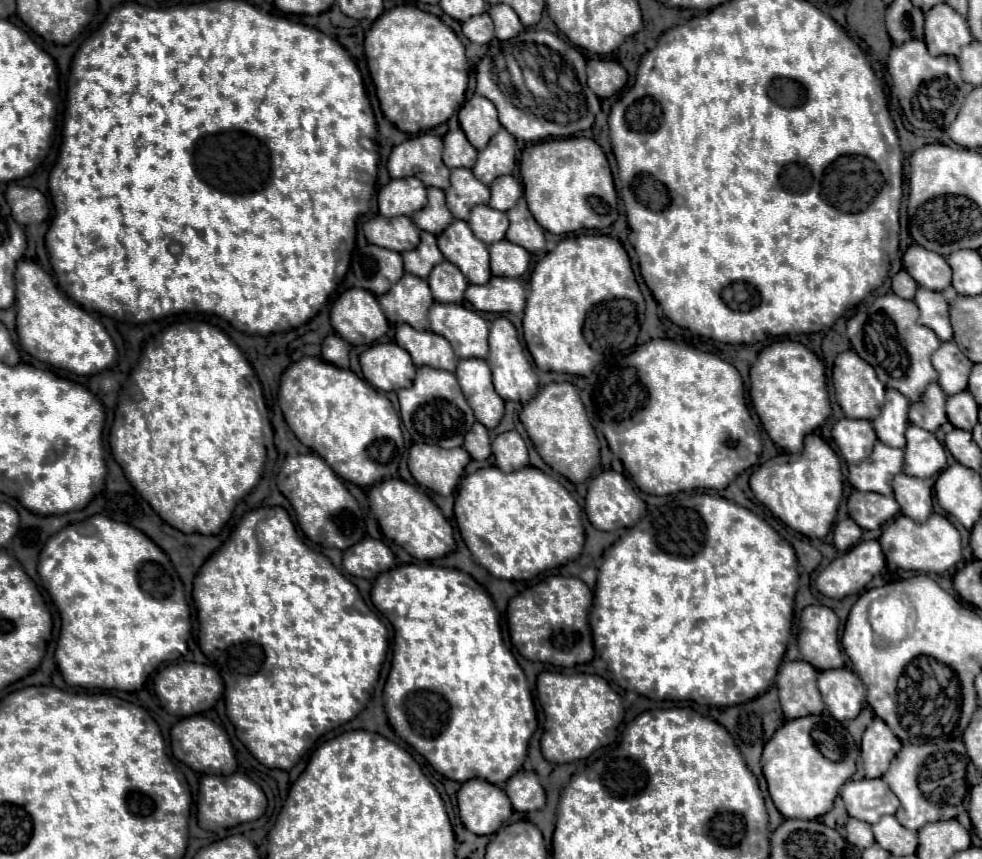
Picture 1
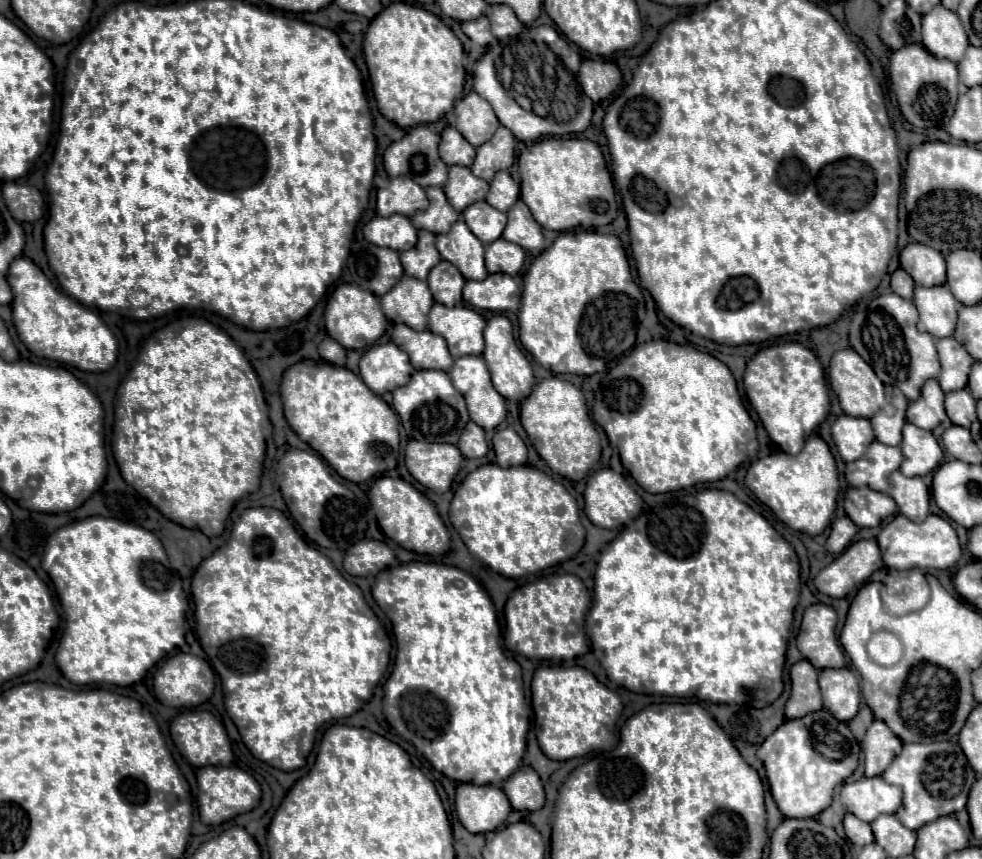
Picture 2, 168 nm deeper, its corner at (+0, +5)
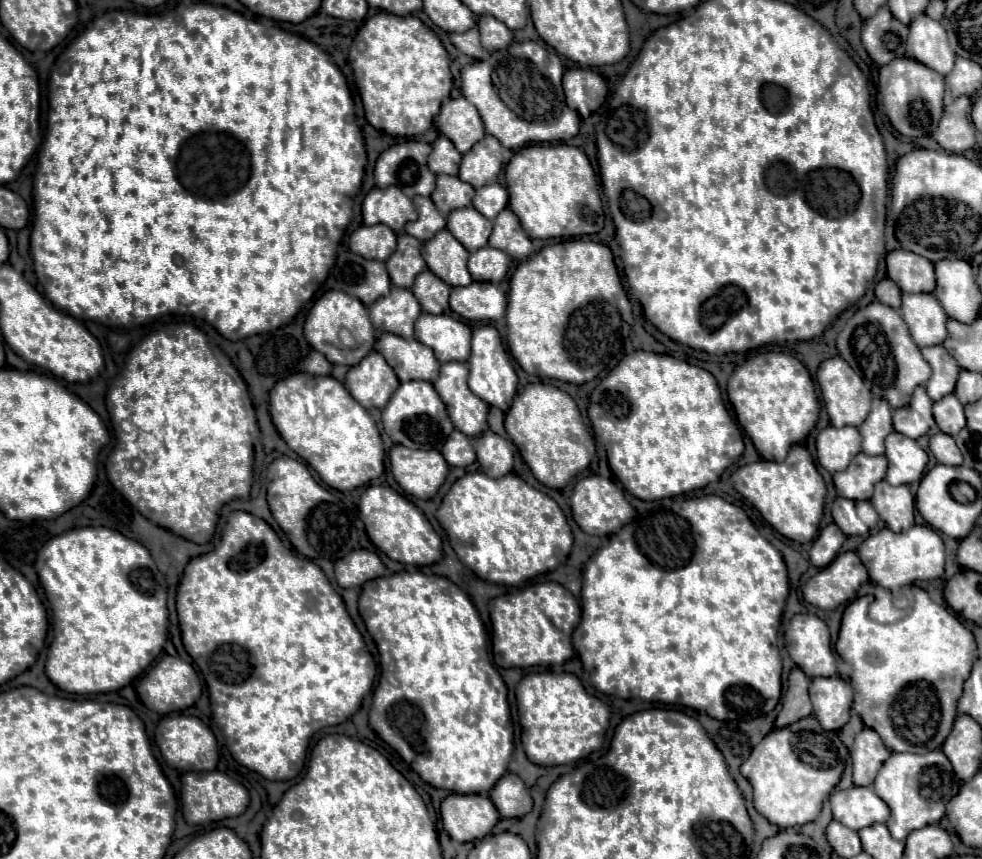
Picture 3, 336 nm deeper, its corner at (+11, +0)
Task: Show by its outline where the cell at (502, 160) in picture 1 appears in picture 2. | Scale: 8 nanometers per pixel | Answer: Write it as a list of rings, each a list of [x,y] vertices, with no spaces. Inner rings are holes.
[[[500,127],[490,141],[478,147],[476,159],[472,163],[472,173],[476,177],[482,177],[484,181],[492,181],[494,173],[510,169],[514,163],[514,145],[516,139],[510,133],[510,129]]]

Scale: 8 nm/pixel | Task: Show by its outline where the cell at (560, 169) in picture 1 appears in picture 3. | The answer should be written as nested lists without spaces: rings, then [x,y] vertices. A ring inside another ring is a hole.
[[[567,144],[525,146],[505,168],[509,208],[515,210],[529,238],[569,238],[597,234],[603,228],[599,186],[589,158],[581,148]]]

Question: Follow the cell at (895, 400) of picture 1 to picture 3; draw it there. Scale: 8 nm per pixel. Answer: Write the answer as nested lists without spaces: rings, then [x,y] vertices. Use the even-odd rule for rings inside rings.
[[[873,398],[871,412],[867,420],[859,426],[859,432],[863,436],[863,452],[877,456],[885,452],[885,436],[893,432],[891,426],[891,406],[883,398]]]

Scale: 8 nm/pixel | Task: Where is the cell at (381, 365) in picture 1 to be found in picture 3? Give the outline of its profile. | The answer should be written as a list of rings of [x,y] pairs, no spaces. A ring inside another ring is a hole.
[[[379,352],[367,354],[347,372],[347,390],[363,408],[383,408],[397,390],[399,380]]]

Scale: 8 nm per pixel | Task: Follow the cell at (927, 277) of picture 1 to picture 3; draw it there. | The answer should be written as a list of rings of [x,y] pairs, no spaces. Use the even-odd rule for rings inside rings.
[[[897,248],[887,254],[887,276],[901,292],[933,292],[935,270],[927,258]]]

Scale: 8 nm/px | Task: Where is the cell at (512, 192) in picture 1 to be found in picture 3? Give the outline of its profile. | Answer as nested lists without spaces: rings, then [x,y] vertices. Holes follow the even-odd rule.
[[[487,184],[477,188],[473,198],[473,208],[479,210],[487,220],[495,220],[495,216],[507,206],[507,190],[501,184]]]

